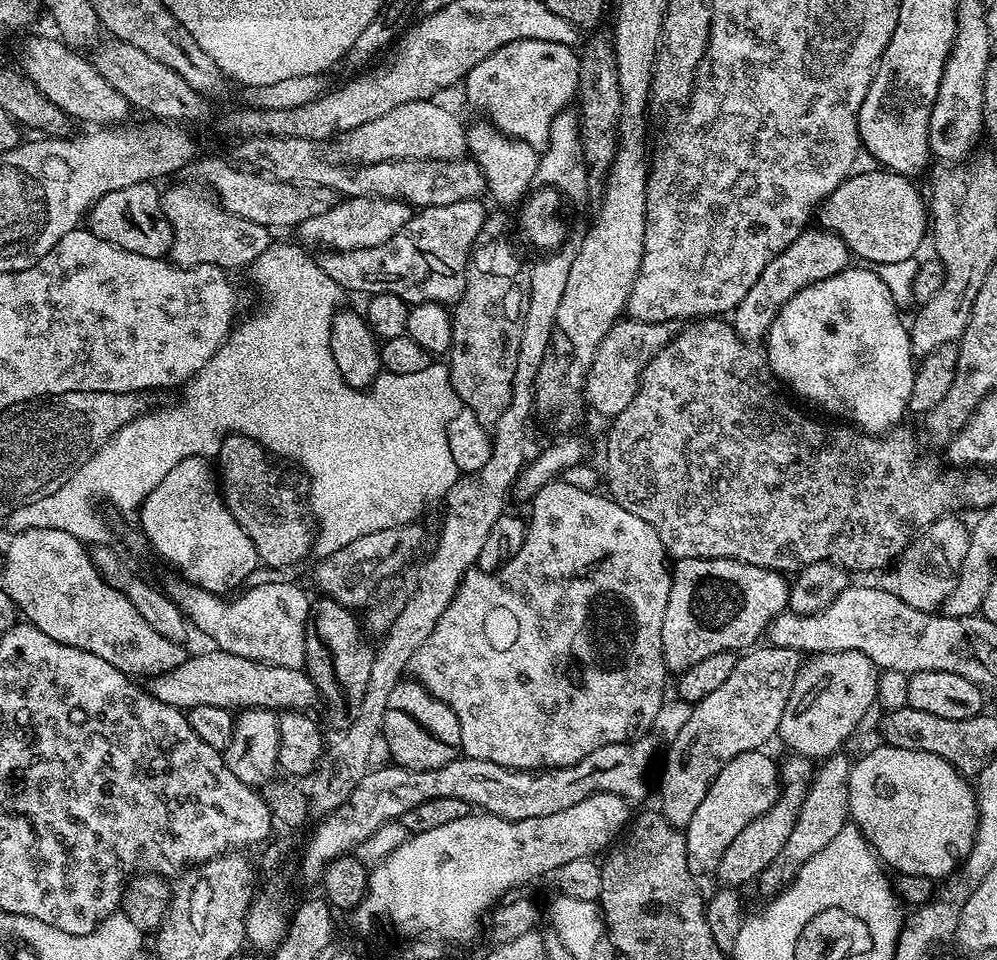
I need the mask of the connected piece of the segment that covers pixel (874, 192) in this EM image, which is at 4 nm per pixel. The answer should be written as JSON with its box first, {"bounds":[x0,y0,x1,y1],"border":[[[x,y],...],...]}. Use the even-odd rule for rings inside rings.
{"bounds":[818,170,930,265],"border":[[[887,170],[849,176],[825,198],[818,209],[819,227],[838,234],[857,261],[869,265],[913,259],[930,232],[926,200],[907,176]]]}

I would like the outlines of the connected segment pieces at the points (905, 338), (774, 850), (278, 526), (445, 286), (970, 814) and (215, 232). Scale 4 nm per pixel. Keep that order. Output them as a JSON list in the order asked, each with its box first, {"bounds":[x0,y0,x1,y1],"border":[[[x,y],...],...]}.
[{"bounds":[766,266,917,432],"border":[[[849,266],[830,278],[798,290],[798,294],[778,310],[766,328],[768,365],[781,385],[792,387],[802,399],[825,408],[832,415],[829,417],[839,418],[861,432],[891,432],[903,421],[900,419],[904,412],[909,411],[917,366],[912,355],[910,328],[905,321],[904,324],[900,321],[900,312],[890,290],[886,290],[886,282],[878,278],[876,271],[868,266]]]},{"bounds":[715,754,814,888],"border":[[[788,754],[785,757],[784,764],[782,760],[779,765],[780,796],[776,800],[775,806],[766,810],[766,814],[754,818],[750,822],[750,826],[746,826],[746,830],[742,830],[742,834],[734,837],[734,842],[730,842],[730,846],[726,846],[726,854],[722,854],[720,865],[716,868],[715,879],[720,879],[722,883],[729,884],[732,888],[738,887],[739,884],[748,884],[751,880],[752,883],[759,881],[766,866],[770,866],[770,862],[774,862],[774,858],[778,858],[782,854],[782,850],[786,846],[786,838],[790,838],[790,834],[794,830],[794,822],[798,822],[800,807],[812,784],[814,764],[806,756]]]},{"bounds":[218,434,314,570],"border":[[[233,434],[222,442],[218,453],[218,480],[222,485],[224,505],[234,514],[238,526],[246,530],[250,542],[254,542],[254,550],[259,563],[265,568],[287,570],[305,555],[311,553],[314,543],[314,517],[310,503],[308,478],[295,463],[289,462],[275,454],[249,436]]]},{"bounds":[320,199,490,306],"border":[[[479,199],[421,208],[394,238],[371,246],[352,246],[349,252],[321,251],[320,265],[345,293],[398,294],[410,306],[426,302],[455,305],[466,286],[472,247],[490,215],[489,209],[484,209],[484,203]]]},{"bounds":[848,747,978,882],"border":[[[879,747],[880,748],[874,749],[873,752],[866,753],[860,761],[857,759],[850,770],[850,778],[848,779],[848,814],[851,823],[859,828],[864,839],[871,844],[873,852],[880,857],[881,861],[883,861],[889,869],[896,868],[895,871],[897,873],[922,874],[931,880],[937,882],[943,881],[943,876],[950,875],[959,864],[961,867],[961,865],[967,861],[970,850],[974,846],[978,810],[976,809],[976,794],[973,785],[969,783],[965,777],[960,775],[957,768],[950,766],[950,762],[938,758],[938,754],[919,752],[918,750],[906,750],[905,748]]]},{"bounds":[162,184,270,270],"border":[[[176,184],[173,188],[163,189],[162,210],[172,227],[171,263],[179,268],[212,264],[225,270],[247,269],[270,247],[269,229],[230,214],[203,187],[200,188],[192,184]]]}]

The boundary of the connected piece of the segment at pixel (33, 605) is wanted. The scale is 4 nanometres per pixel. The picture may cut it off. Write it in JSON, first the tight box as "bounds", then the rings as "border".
{"bounds":[3,528,186,678],"border":[[[39,528],[17,532],[8,544],[8,561],[4,564],[3,591],[7,592],[16,605],[19,615],[27,623],[32,624],[42,634],[50,634],[54,642],[62,642],[66,646],[74,646],[78,650],[86,650],[90,654],[98,654],[110,662],[118,670],[133,678],[151,678],[163,672],[172,672],[186,658],[181,645],[170,638],[162,638],[127,598],[116,588],[111,588],[95,568],[80,552],[76,552],[78,541],[73,536],[58,530]]]}

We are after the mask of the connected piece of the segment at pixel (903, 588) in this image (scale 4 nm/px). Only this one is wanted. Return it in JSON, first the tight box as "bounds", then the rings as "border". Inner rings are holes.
{"bounds":[894,514,970,613],"border":[[[945,514],[919,532],[895,561],[894,591],[898,598],[902,598],[902,602],[906,602],[906,606],[914,606],[914,610],[935,613],[946,602],[950,590],[954,590],[964,565],[970,535],[969,525],[964,525],[954,517],[955,515]]]}

